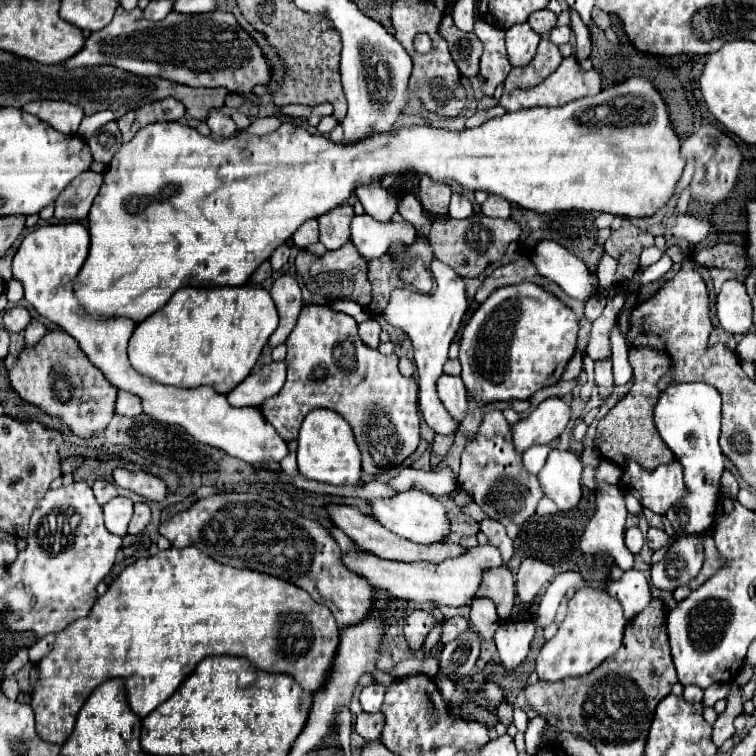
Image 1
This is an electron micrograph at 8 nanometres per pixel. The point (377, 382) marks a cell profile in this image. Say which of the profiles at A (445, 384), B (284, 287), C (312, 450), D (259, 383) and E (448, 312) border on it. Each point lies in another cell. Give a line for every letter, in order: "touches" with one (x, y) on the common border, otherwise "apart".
A: apart
B: touches (296, 323)
C: touches (346, 421)
D: touches (280, 388)
E: touches (417, 395)

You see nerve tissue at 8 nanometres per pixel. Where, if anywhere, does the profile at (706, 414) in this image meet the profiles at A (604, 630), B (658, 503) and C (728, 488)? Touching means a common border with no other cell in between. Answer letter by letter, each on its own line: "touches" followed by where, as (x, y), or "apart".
A: apart
B: touches (684, 483)
C: touches (719, 481)

